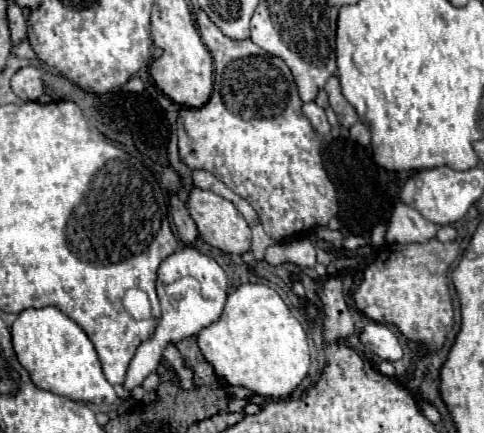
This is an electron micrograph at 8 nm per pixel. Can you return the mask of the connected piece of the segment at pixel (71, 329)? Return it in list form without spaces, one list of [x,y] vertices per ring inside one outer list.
[[[28,308],[18,314],[10,330],[16,356],[20,364],[28,370],[36,388],[78,402],[114,404],[118,400],[112,384],[102,372],[94,344],[90,342],[86,332],[58,308]]]

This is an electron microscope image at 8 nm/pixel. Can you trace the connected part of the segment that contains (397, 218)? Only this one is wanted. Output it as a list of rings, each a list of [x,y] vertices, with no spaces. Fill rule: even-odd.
[[[398,202],[386,232],[386,242],[426,242],[432,240],[438,232],[438,226],[428,222],[418,210],[408,204]]]

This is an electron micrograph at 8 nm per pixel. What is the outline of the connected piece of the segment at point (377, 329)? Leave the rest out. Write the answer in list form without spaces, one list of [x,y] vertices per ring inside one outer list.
[[[368,322],[366,328],[360,334],[360,342],[374,352],[376,356],[380,356],[382,360],[388,362],[396,362],[402,358],[402,346],[398,342],[398,338],[394,336],[392,330],[388,330],[384,324],[376,324],[376,322]]]

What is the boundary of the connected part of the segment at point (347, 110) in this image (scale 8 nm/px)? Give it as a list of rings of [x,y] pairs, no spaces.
[[[332,76],[332,78],[326,82],[324,90],[328,92],[328,100],[330,100],[332,110],[334,110],[336,116],[338,116],[338,122],[340,122],[342,126],[346,126],[346,128],[350,128],[352,124],[356,124],[356,122],[358,122],[358,114],[356,114],[356,110],[350,106],[350,102],[342,96],[340,82],[338,82],[336,76]]]

